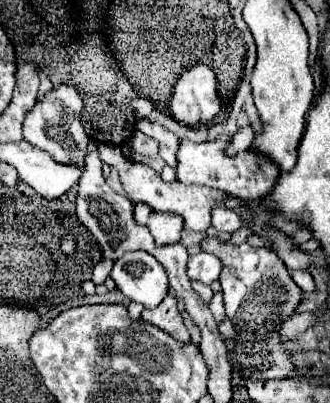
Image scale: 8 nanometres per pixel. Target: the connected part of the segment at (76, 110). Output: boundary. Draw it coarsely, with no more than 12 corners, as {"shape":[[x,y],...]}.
{"shape":[[61,84],[37,100],[23,138],[83,168],[83,100]]}

